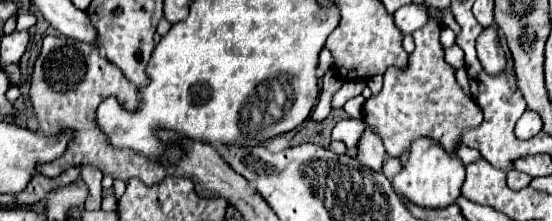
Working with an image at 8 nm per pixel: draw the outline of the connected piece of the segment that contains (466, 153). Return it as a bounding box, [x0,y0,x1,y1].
[457,144,481,166]

